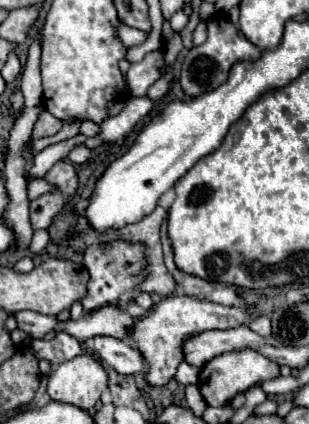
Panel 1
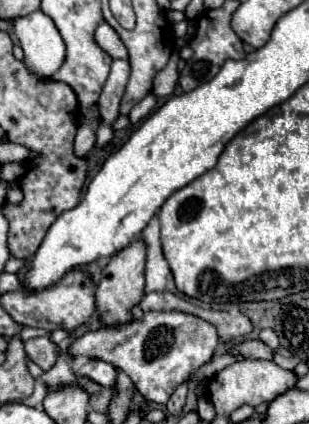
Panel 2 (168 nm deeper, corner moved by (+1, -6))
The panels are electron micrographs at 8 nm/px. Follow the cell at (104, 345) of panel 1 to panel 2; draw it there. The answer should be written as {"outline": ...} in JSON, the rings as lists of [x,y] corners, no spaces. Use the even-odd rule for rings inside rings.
{"outline":[[[89,358],[79,370],[77,374],[81,376],[87,376],[95,382],[99,382],[101,386],[115,386],[117,382],[117,368],[111,366],[109,362],[95,362],[95,358]]]}

